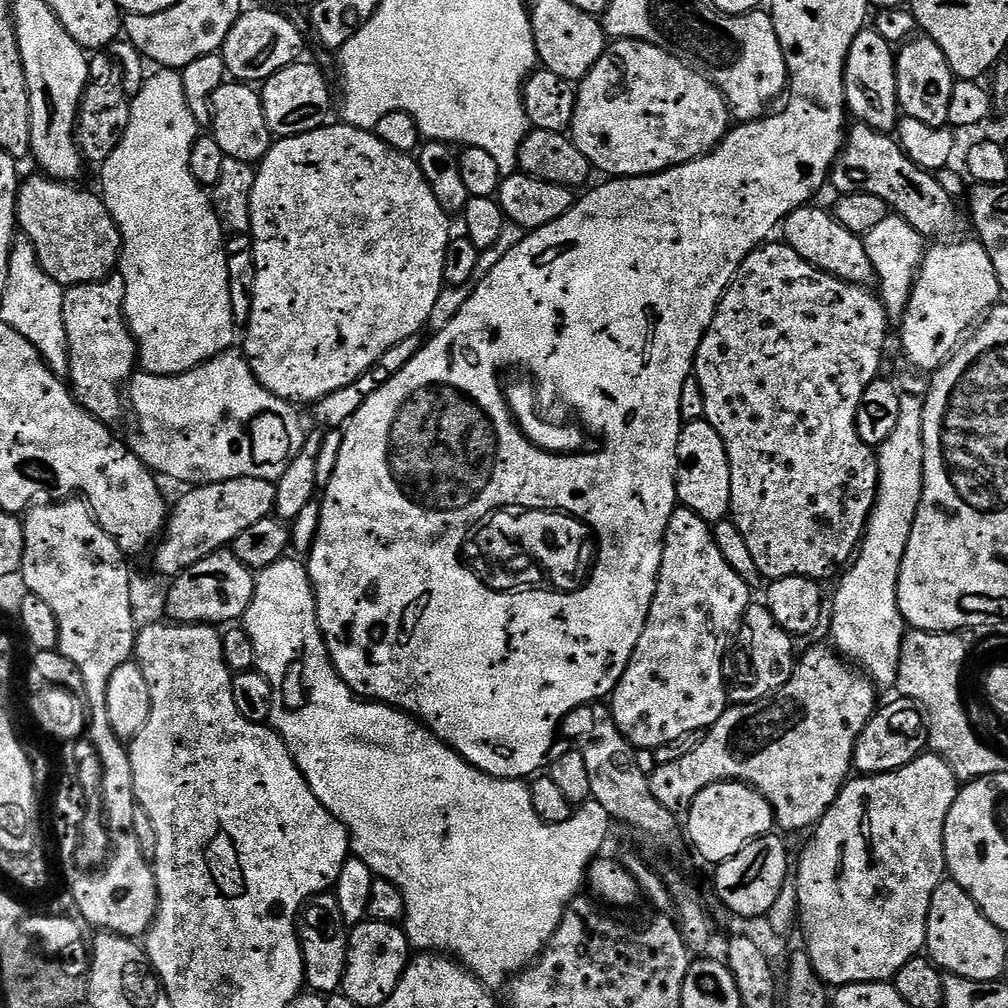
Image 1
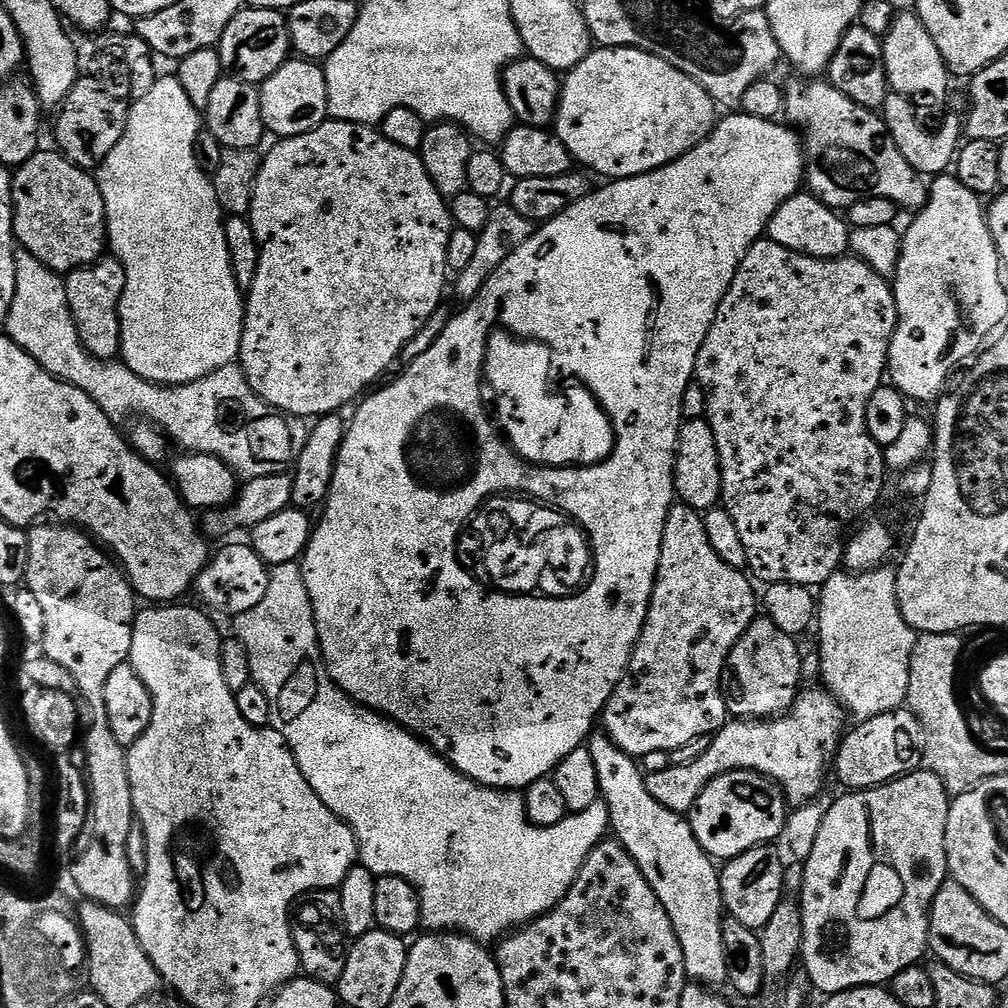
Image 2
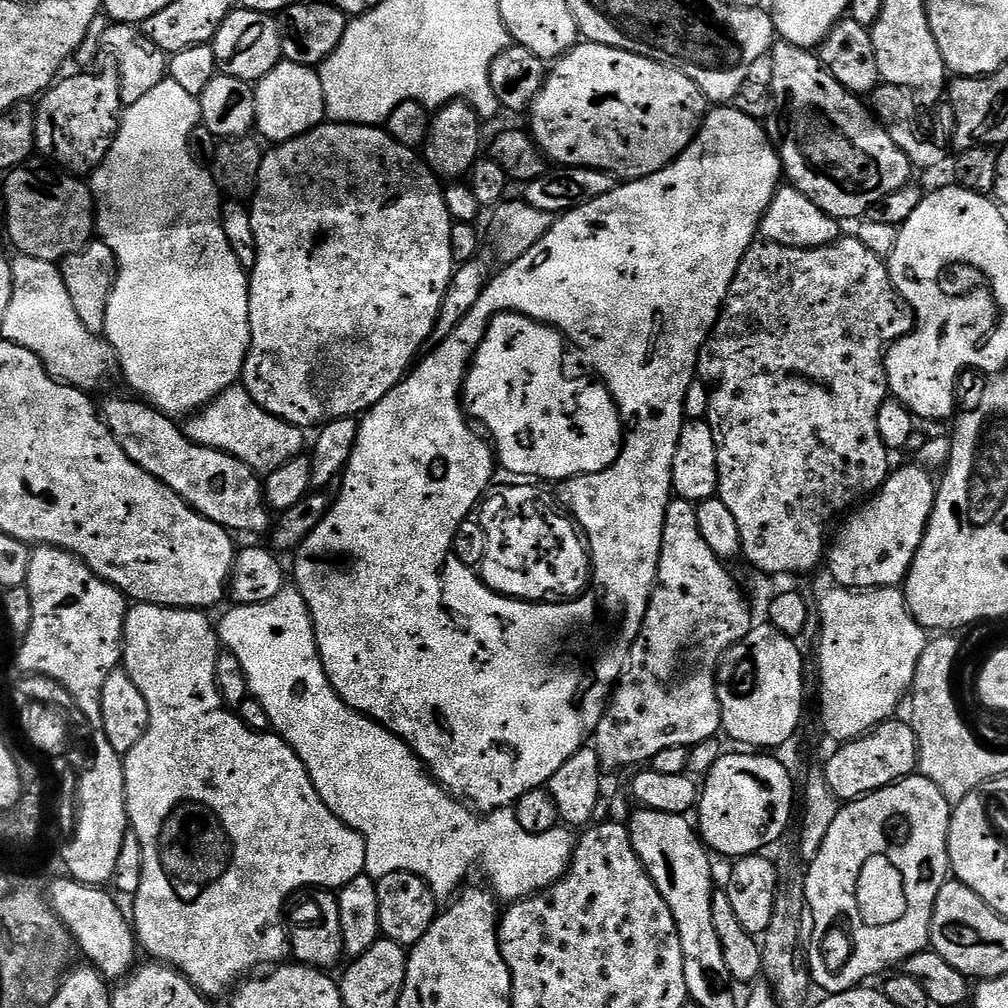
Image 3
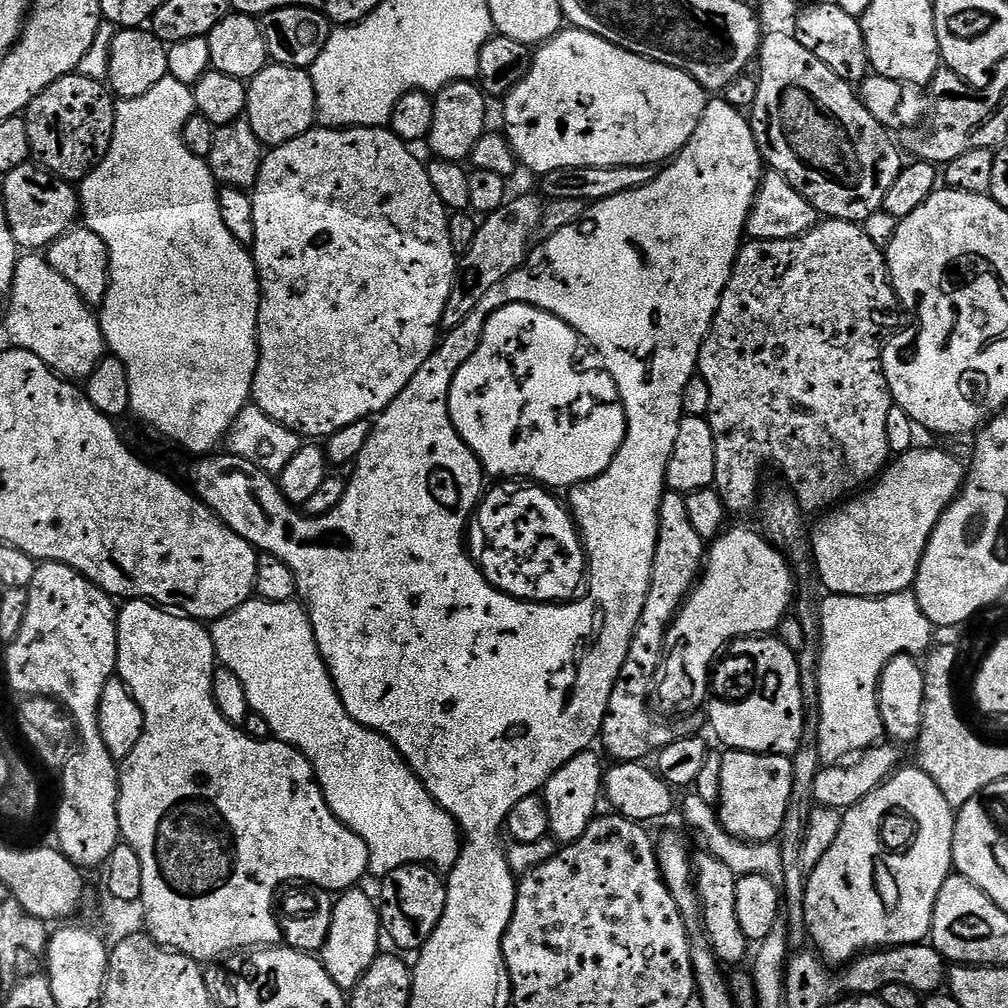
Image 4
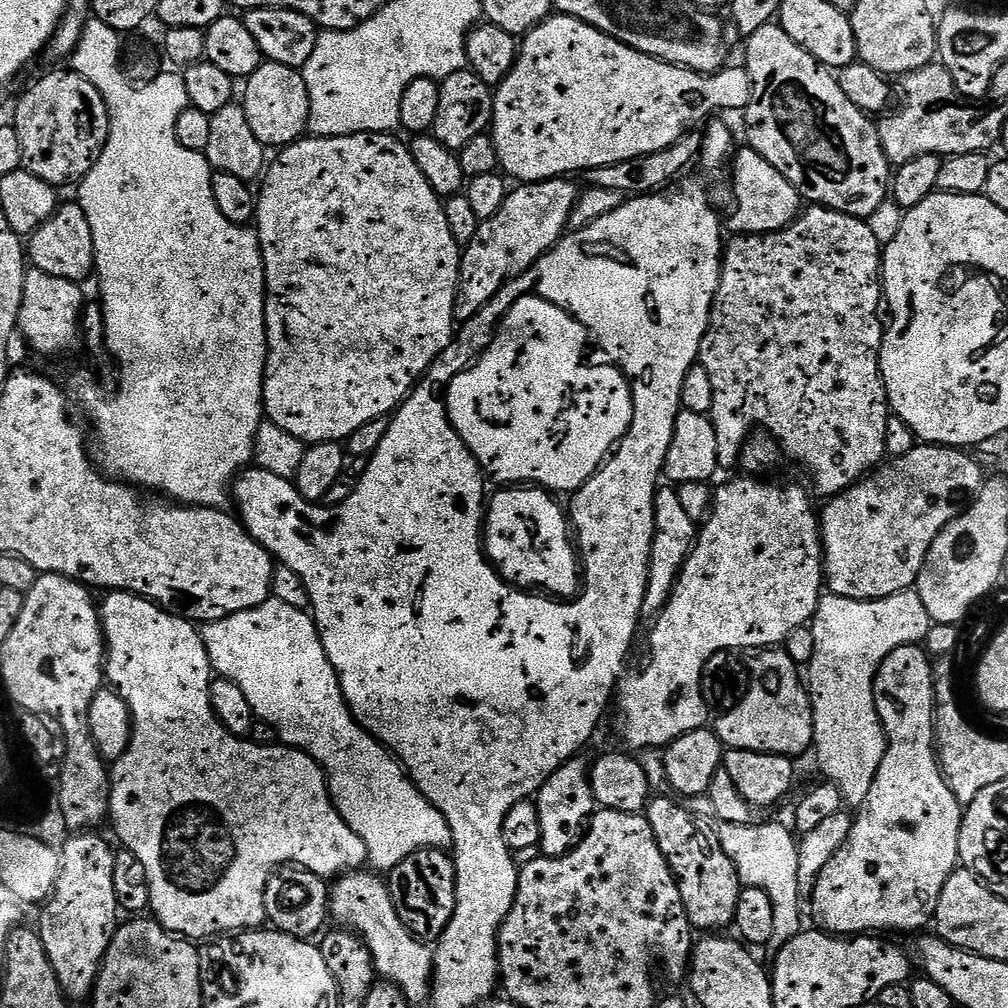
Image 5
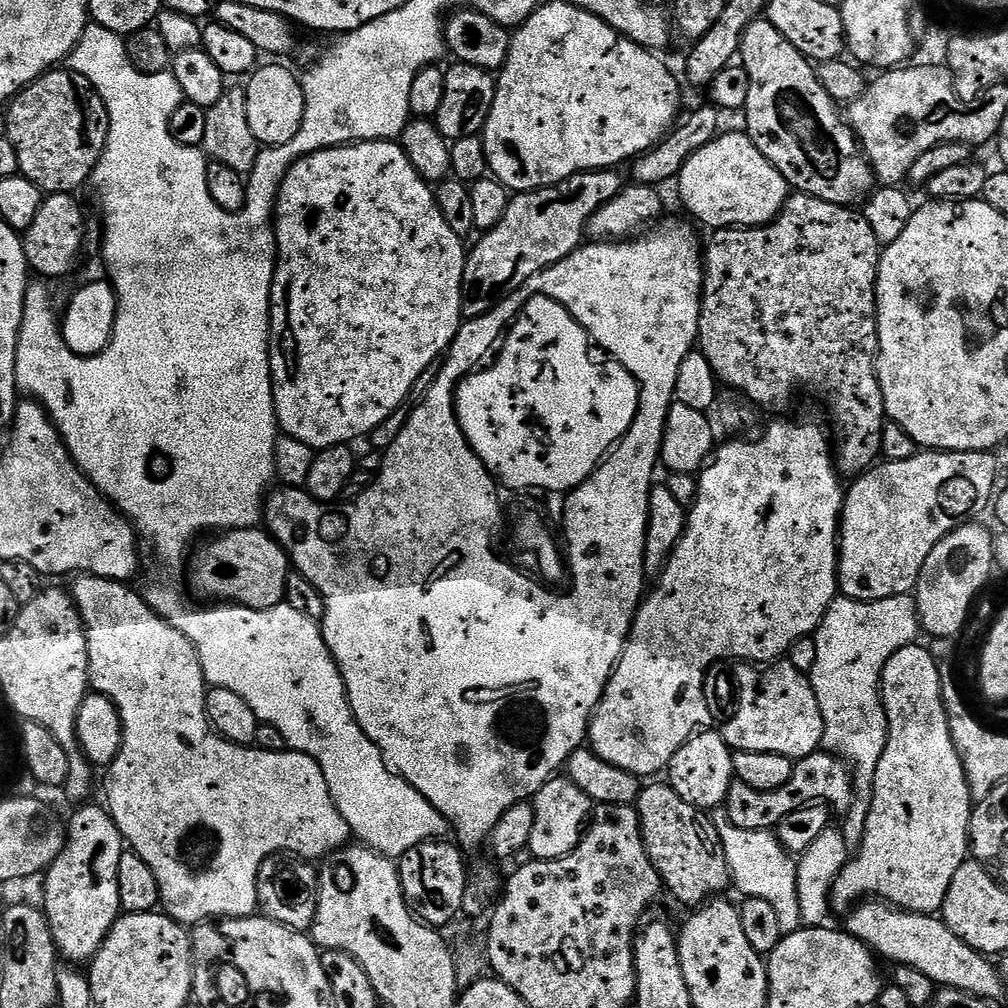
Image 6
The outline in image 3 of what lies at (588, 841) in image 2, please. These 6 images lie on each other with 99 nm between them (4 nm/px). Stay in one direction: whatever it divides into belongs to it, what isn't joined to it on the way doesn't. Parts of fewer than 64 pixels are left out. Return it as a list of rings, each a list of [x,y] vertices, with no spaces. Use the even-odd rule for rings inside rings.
[[[286,586],[277,596],[270,598],[270,602],[236,604],[232,606],[232,609],[221,618],[220,624],[218,620],[218,639],[227,651],[236,655],[238,662],[242,662],[242,670],[246,674],[246,682],[248,683],[251,699],[262,702],[262,710],[266,710],[266,714],[272,723],[271,731],[283,738],[296,751],[302,766],[306,766],[306,774],[310,774],[310,782],[314,786],[316,793],[322,798],[322,802],[326,802],[328,809],[342,823],[353,828],[364,840],[364,845],[366,846],[366,866],[364,870],[373,880],[381,880],[385,872],[413,872],[414,875],[421,876],[428,883],[430,890],[437,898],[444,898],[444,896],[452,898],[461,891],[462,885],[465,883],[463,880],[467,878],[468,871],[475,864],[480,864],[485,878],[489,880],[487,883],[490,885],[491,891],[501,901],[515,902],[517,900],[525,900],[528,896],[534,896],[537,892],[544,891],[550,885],[557,884],[563,878],[569,864],[572,862],[572,855],[576,849],[577,841],[577,837],[567,827],[558,826],[546,834],[526,834],[526,830],[522,830],[522,826],[518,826],[518,818],[512,808],[495,808],[494,811],[481,815],[479,811],[473,810],[467,803],[461,802],[457,797],[453,796],[447,788],[443,788],[436,783],[432,779],[427,767],[420,763],[416,753],[413,752],[405,740],[399,740],[389,728],[385,728],[377,720],[372,720],[368,716],[363,716],[361,712],[356,712],[339,696],[324,673],[324,667],[320,661],[318,646],[316,645],[312,615],[302,598],[299,588]]]

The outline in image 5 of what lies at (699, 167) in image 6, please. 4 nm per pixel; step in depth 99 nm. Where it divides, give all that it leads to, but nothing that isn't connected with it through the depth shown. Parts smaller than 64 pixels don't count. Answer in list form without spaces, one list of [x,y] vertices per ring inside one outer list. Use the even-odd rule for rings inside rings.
[[[744,146],[734,156],[732,168],[732,192],[736,195],[736,209],[732,212],[732,232],[736,234],[763,234],[780,232],[788,227],[802,211],[802,197],[794,190],[762,154]]]

